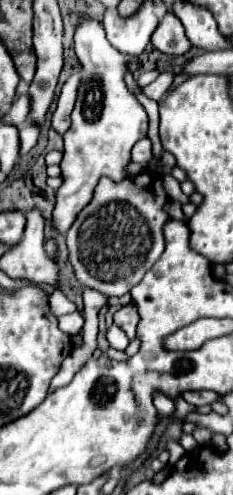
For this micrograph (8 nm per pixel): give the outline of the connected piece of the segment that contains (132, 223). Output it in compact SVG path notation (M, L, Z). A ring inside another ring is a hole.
M140 172L120 182L100 178L94 198L80 210L66 236L78 282L108 298L130 292L164 252L162 228L170 220L164 210L168 200L160 174Z

